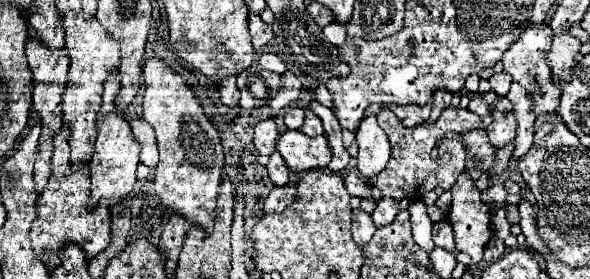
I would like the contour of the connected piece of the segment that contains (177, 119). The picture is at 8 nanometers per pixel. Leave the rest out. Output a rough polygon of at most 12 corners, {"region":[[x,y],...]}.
{"region":[[143,64],[155,192],[205,230],[216,216],[219,132],[185,78]]}

